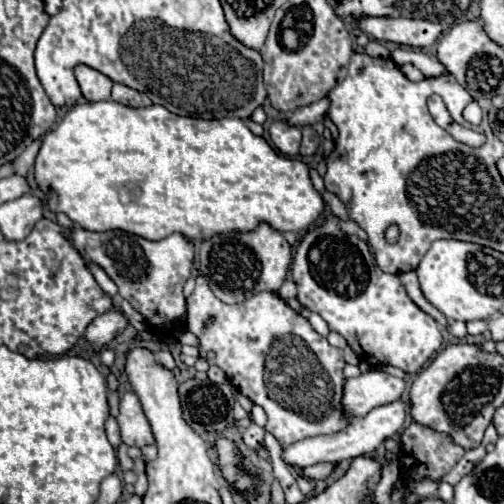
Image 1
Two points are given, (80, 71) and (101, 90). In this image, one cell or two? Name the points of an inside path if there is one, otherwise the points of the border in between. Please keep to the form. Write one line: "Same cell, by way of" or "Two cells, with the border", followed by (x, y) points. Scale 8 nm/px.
Same cell, by way of (89, 83)

